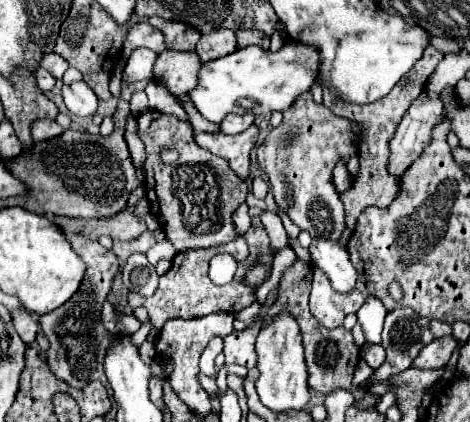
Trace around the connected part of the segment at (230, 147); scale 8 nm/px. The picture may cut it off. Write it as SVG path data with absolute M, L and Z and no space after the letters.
M253 124L251 128L247 128L245 132L235 134L235 136L227 136L223 132L195 134L195 144L213 152L215 156L225 158L229 162L229 166L237 172L237 176L247 180L249 178L249 166L251 166L249 154L257 142L257 136L259 136L259 128Z

